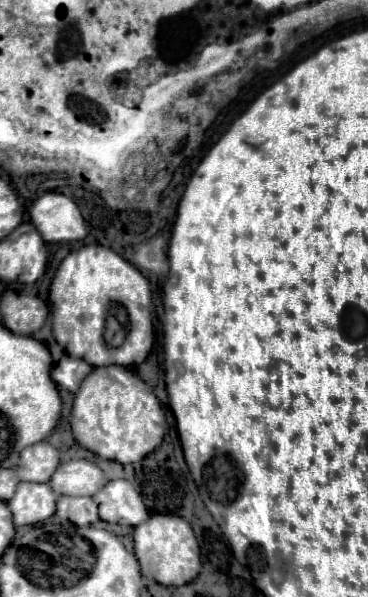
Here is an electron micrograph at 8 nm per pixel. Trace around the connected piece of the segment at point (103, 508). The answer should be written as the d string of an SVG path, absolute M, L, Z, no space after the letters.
M126 479L108 481L106 487L94 495L94 501L98 503L100 519L108 523L136 527L150 517L140 493Z

